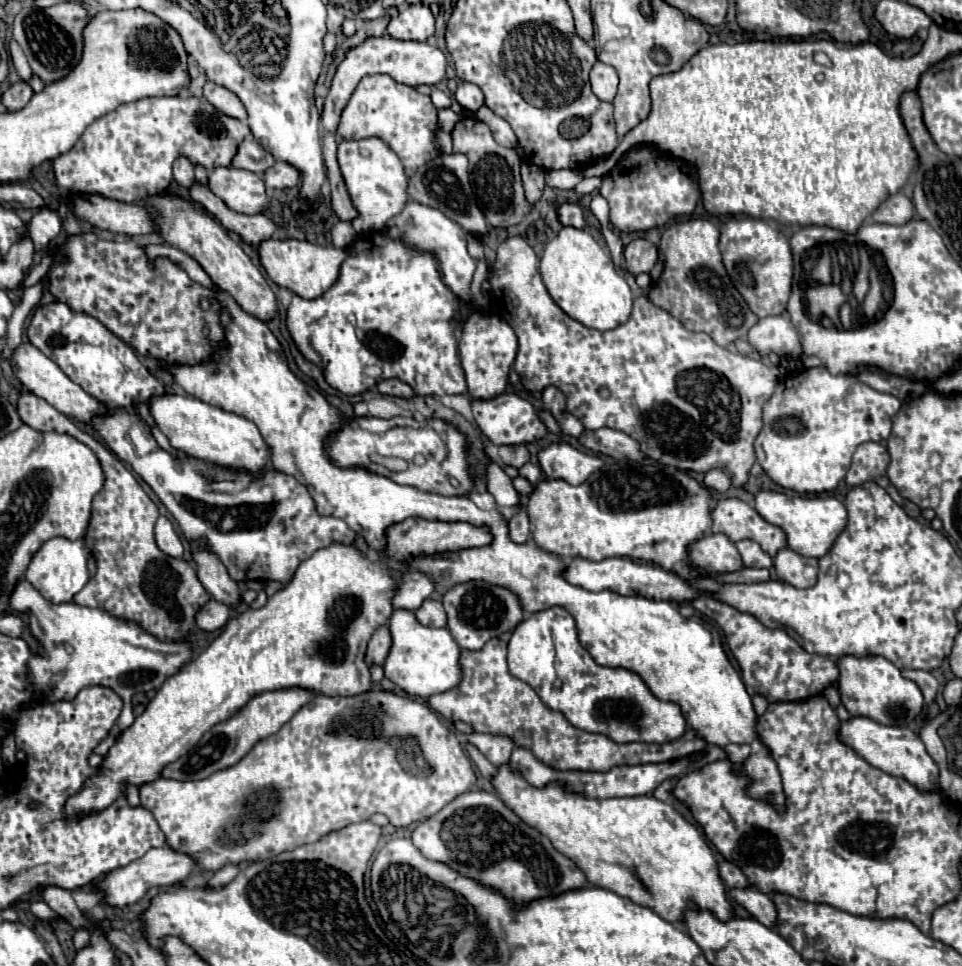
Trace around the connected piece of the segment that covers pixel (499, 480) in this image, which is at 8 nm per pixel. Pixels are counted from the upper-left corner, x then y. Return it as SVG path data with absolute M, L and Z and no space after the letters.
M494 462L488 466L488 492L496 498L498 506L520 506L520 494L514 490L512 478Z

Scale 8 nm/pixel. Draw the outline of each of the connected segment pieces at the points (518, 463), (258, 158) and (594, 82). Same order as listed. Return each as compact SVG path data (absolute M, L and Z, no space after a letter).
M524 444L500 446L500 456L502 456L504 464L514 466L514 468L522 468L530 460L530 452L528 452L528 448Z
M246 138L240 148L238 154L234 158L234 168L242 168L242 170L250 170L258 176L264 176L264 172L274 164L274 156L270 156L254 138Z
M597 60L590 71L589 80L591 88L594 88L594 94L600 100L613 103L619 84L614 68Z

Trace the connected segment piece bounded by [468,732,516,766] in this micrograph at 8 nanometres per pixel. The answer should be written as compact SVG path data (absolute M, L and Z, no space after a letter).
M470 734L468 742L474 744L492 764L500 766L510 760L510 754L514 750L514 740L508 736L496 736L496 734Z

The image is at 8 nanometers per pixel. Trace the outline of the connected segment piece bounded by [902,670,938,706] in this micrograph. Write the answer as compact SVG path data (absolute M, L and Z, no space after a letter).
M902 670L902 674L910 680L914 680L920 686L924 700L926 700L926 706L930 706L936 698L936 690L938 690L936 678L930 672L924 672L924 670Z

